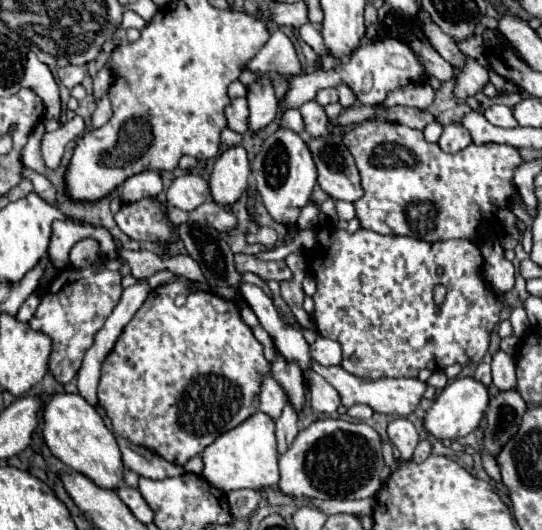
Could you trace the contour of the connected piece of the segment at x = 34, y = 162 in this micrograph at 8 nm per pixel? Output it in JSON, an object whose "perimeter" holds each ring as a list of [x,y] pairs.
{"perimeter":[[[39,124],[39,126],[33,130],[33,134],[31,134],[31,138],[29,138],[29,144],[27,144],[25,150],[23,150],[23,164],[25,164],[29,170],[37,172],[37,174],[43,174],[43,172],[47,170],[43,158],[41,158],[41,138],[43,138],[43,134],[45,134],[45,128],[43,128],[43,124]]]}

